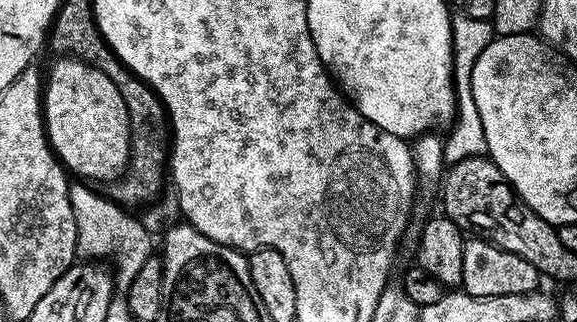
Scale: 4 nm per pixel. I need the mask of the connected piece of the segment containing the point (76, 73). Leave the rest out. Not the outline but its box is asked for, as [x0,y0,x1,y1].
[45,59,131,183]

